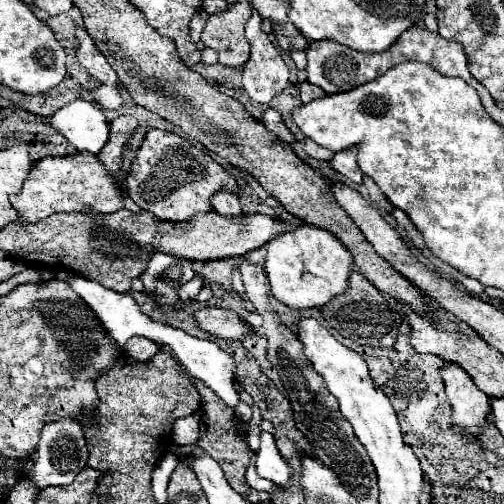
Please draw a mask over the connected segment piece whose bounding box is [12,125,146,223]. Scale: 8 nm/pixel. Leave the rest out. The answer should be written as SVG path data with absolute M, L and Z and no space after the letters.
M138 125L132 137L128 139L128 145L124 145L122 165L116 173L110 173L104 163L94 153L78 151L76 155L64 155L64 157L44 157L32 167L32 175L24 181L24 187L18 195L12 195L12 205L20 213L20 221L40 221L56 211L80 211L84 207L92 207L98 213L114 213L124 207L124 183L132 165L132 159L136 157L136 151L142 145L146 127Z

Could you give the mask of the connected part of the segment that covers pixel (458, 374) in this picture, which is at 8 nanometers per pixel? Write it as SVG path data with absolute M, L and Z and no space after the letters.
M446 363L442 367L442 379L446 395L452 405L452 431L466 443L478 443L484 433L484 425L490 421L492 403L490 397L476 387L472 377L458 365Z

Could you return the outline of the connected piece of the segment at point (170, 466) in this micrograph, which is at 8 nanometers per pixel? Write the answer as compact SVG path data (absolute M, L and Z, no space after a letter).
M166 453L164 459L154 467L154 471L152 471L152 491L154 491L156 501L166 501L168 479L170 479L176 465L178 465L178 459L172 453Z

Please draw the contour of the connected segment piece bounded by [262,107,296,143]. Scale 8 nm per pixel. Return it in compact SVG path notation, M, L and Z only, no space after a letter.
M274 107L266 109L266 113L262 115L262 123L264 123L280 141L284 141L284 143L294 143L294 141L296 141L294 135L290 133L290 129L284 125L282 115L280 115Z

